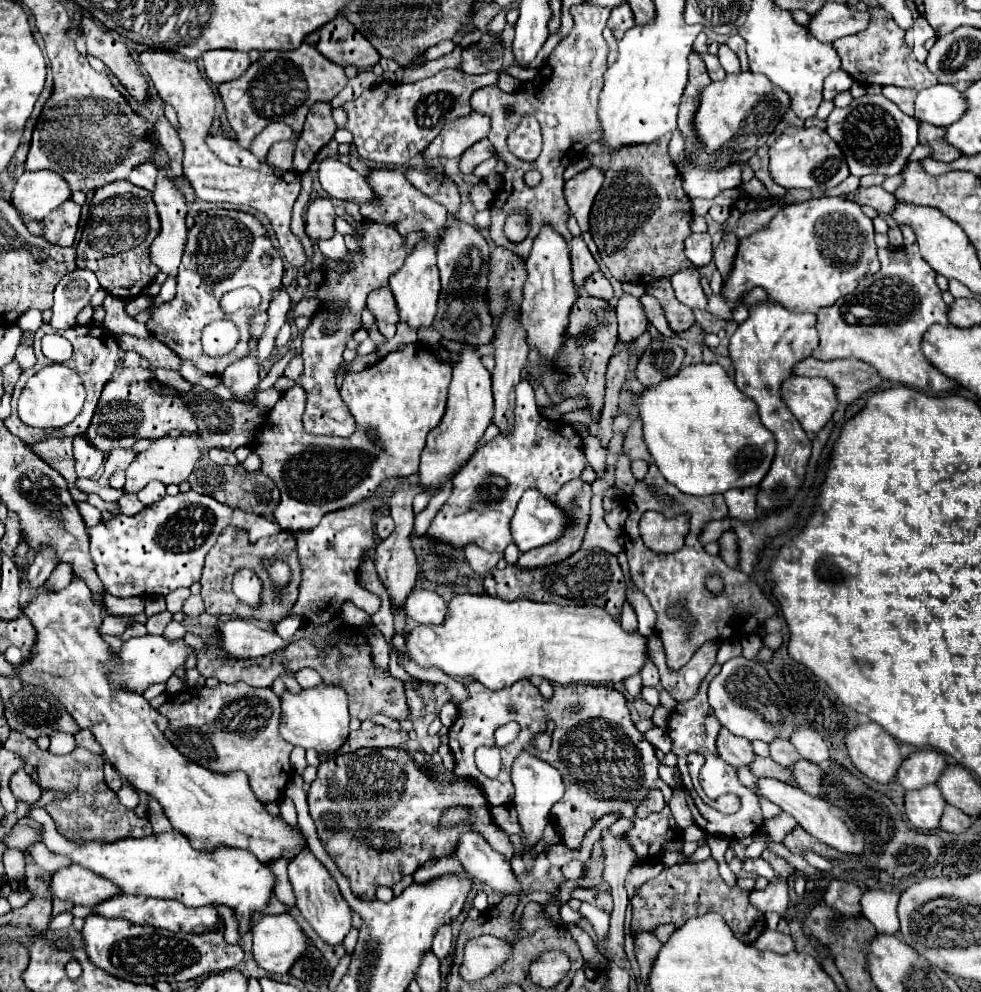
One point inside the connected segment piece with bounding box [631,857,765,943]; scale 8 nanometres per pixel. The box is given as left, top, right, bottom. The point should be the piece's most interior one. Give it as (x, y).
(683, 891)

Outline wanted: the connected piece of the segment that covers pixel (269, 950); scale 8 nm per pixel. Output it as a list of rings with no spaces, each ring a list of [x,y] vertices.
[[[289,913],[257,915],[253,917],[253,921],[249,921],[249,931],[253,933],[253,955],[257,965],[271,973],[279,973],[279,975],[289,973],[289,969],[293,967],[293,961],[297,961],[301,953],[309,951],[309,941],[305,931]]]

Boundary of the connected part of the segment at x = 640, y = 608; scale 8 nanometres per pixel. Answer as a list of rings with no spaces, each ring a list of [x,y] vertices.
[[[637,587],[627,589],[627,599],[631,601],[637,617],[639,617],[639,633],[649,637],[655,633],[655,611],[651,609],[649,601],[643,597],[643,593]]]

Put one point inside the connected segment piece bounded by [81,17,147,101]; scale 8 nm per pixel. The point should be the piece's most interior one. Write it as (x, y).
(101, 43)

